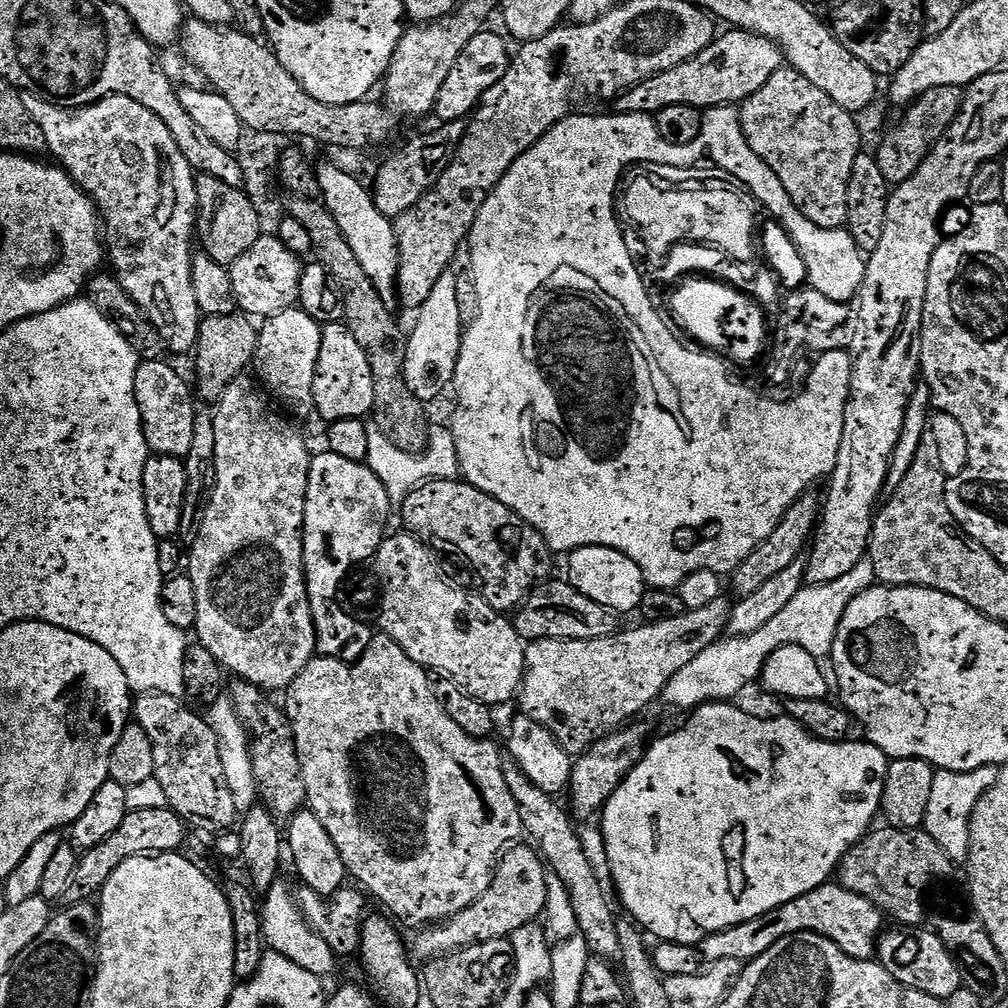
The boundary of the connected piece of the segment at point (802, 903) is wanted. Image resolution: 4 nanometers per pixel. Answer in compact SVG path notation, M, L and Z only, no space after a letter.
M829 882L758 918L750 918L721 932L707 933L697 948L688 944L689 942L661 943L658 971L661 977L677 976L694 974L705 964L712 964L716 960L747 962L760 956L774 942L778 942L778 938L786 938L799 932L813 932L815 936L834 942L834 946L838 946L838 950L842 950L847 956L856 960L867 960L873 955L874 943L882 930L880 920L882 921L882 913L869 900L840 887L837 883Z

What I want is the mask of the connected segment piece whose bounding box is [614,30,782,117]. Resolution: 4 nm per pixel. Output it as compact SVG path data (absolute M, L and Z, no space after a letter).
M728 30L728 33L717 35L712 43L706 45L697 56L658 74L654 78L646 78L638 86L628 89L614 101L615 111L626 116L646 116L666 110L670 106L682 106L699 110L699 108L724 108L727 104L739 106L749 100L753 94L766 86L770 78L782 68L782 53L771 41L764 36L755 36L752 32Z

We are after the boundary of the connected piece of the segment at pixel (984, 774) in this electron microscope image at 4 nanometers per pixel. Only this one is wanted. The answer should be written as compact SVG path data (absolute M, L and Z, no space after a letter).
M979 768L973 772L942 772L933 775L922 813L922 828L953 862L968 858L968 819L982 794L996 781L996 768Z

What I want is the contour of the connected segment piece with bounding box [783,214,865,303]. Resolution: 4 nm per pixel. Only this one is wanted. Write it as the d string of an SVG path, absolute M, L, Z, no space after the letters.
M799 214L783 217L794 246L802 254L802 259L810 269L811 289L821 292L835 303L848 302L860 289L864 277L865 261L856 253L857 241L847 231L835 228L816 228Z

